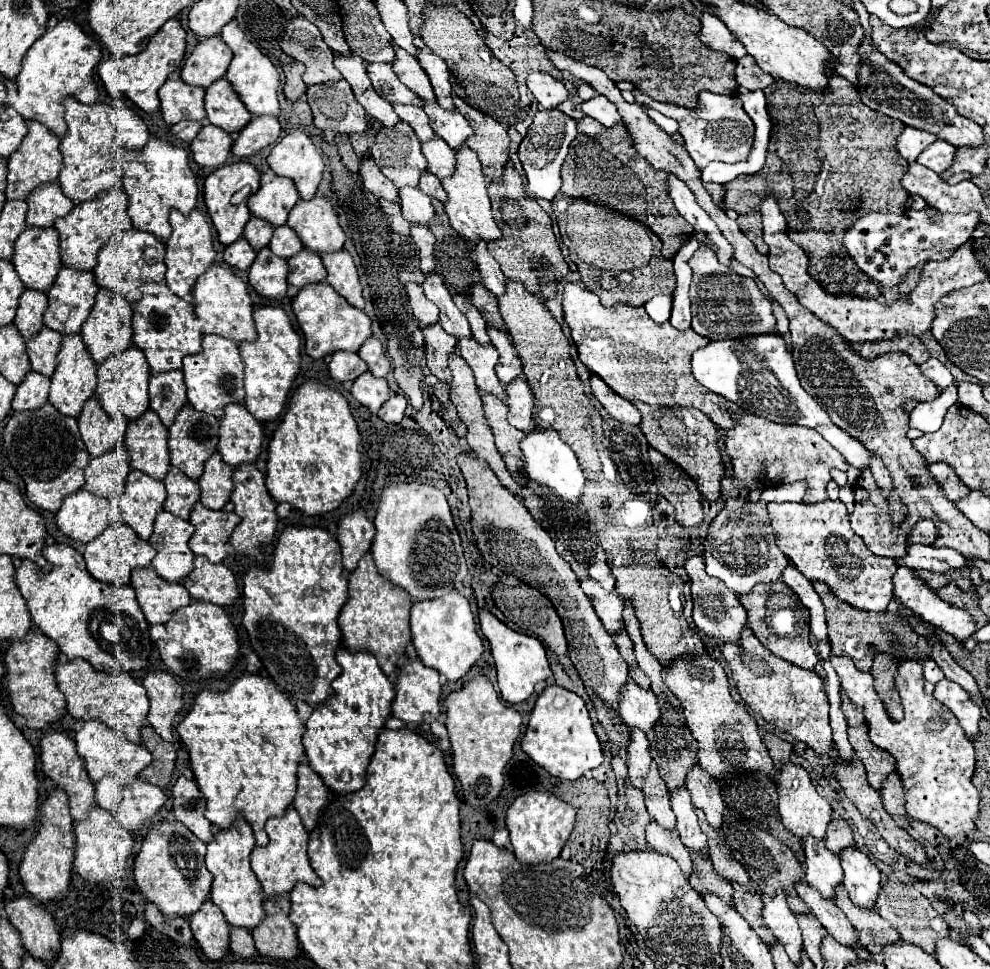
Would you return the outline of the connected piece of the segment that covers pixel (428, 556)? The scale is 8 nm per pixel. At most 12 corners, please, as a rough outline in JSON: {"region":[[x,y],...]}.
{"region":[[440,489],[380,493],[370,551],[414,601],[466,577]]}

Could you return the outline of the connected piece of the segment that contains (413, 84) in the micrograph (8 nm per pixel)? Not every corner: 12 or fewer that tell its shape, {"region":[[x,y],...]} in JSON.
{"region":[[398,45],[392,63],[400,81],[420,99],[436,101],[416,57]]}

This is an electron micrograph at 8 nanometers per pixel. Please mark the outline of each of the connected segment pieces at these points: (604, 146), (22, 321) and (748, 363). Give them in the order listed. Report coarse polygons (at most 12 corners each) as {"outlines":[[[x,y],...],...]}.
{"outlines":[[[582,117],[562,193],[648,225],[676,255],[692,227],[624,125]],[[24,289],[14,325],[24,339],[44,327],[48,297]],[[780,335],[712,341],[698,383],[748,413],[816,429],[892,489],[882,461],[836,427]]]}

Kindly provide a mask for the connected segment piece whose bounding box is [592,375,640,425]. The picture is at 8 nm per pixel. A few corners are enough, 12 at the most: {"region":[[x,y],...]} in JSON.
{"region":[[592,375],[592,393],[620,423],[640,425],[634,403]]}

